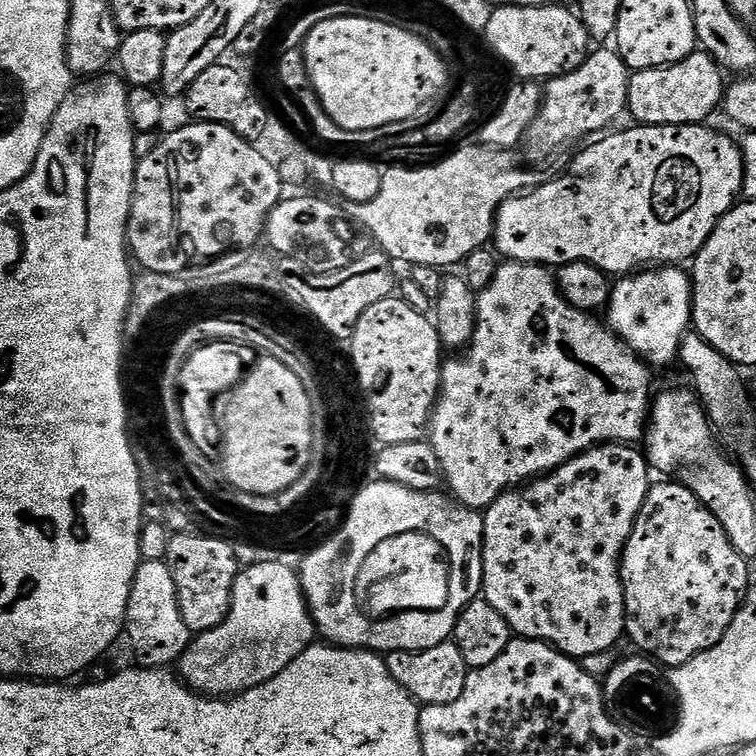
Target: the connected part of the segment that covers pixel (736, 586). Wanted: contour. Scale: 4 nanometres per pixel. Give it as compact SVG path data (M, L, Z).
M656 484L649 487L646 502L634 522L634 530L620 555L620 581L624 587L624 631L632 639L633 649L668 670L680 668L690 658L710 650L726 634L734 614L748 592L749 561L730 542L722 522L686 485Z

